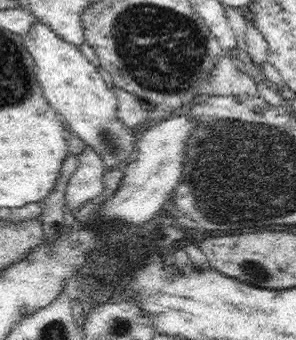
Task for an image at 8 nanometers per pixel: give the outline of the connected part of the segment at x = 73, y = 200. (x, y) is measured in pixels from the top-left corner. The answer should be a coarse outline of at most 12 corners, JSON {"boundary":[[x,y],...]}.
{"boundary":[[85,146],[65,190],[72,213],[102,192],[102,159]]}

